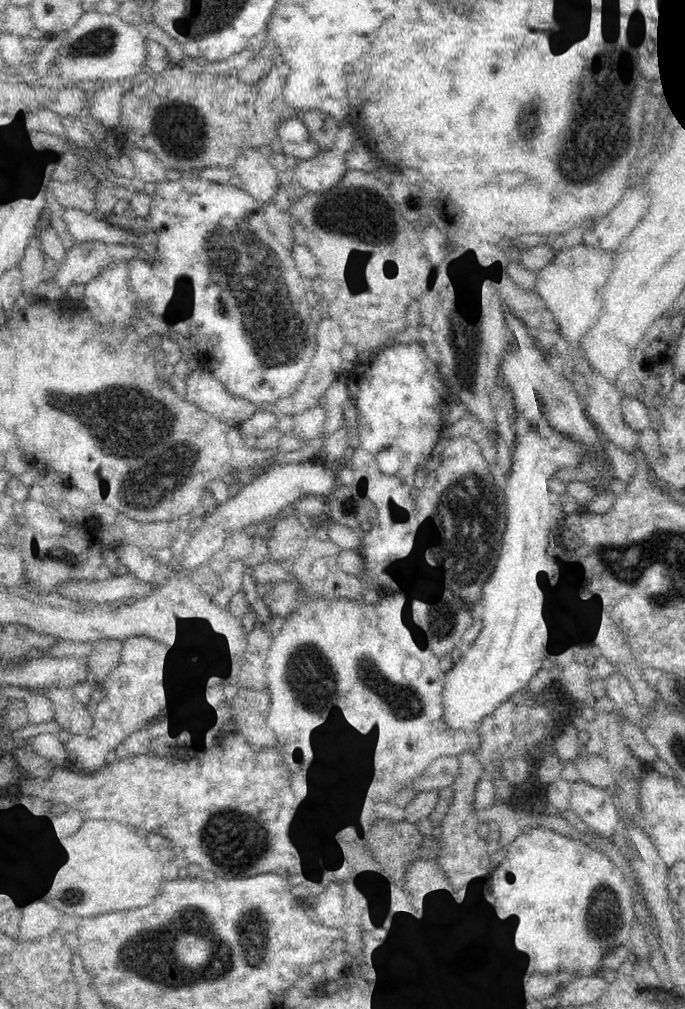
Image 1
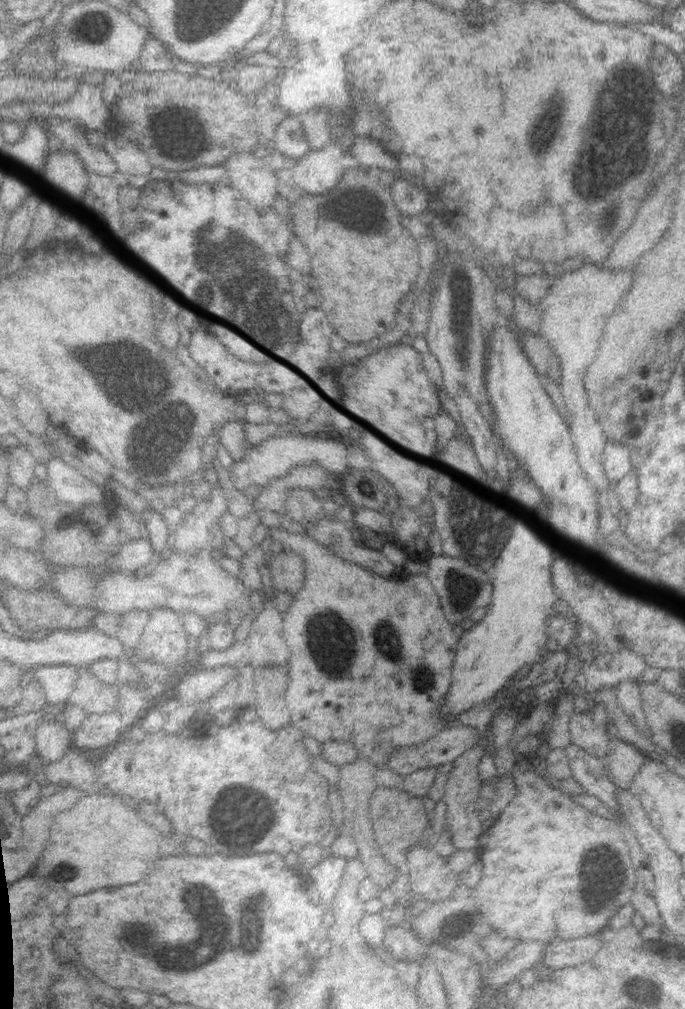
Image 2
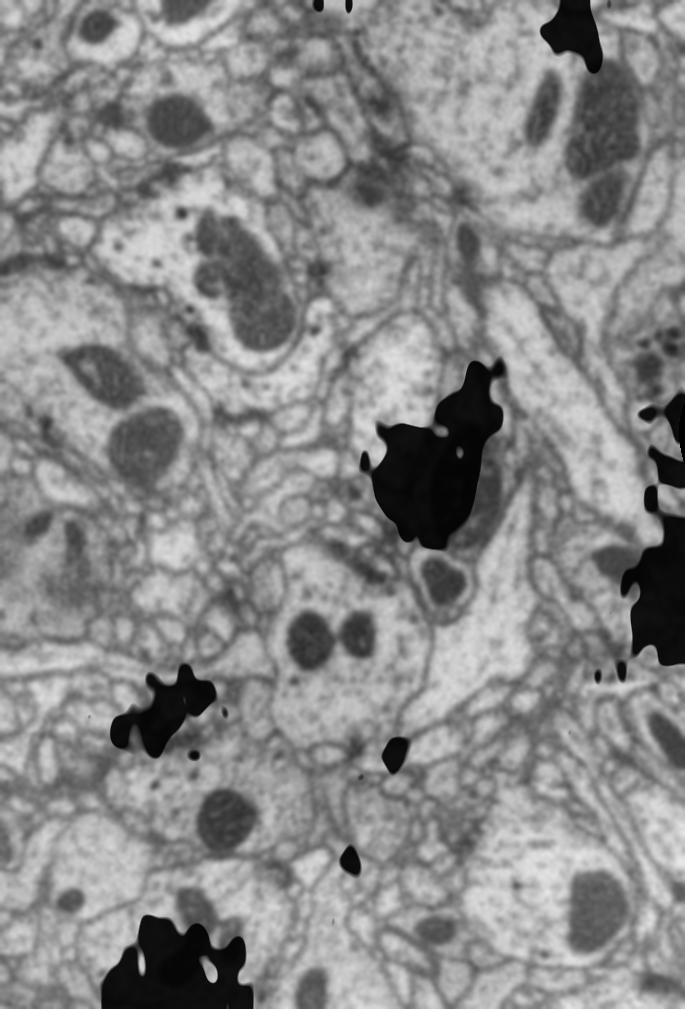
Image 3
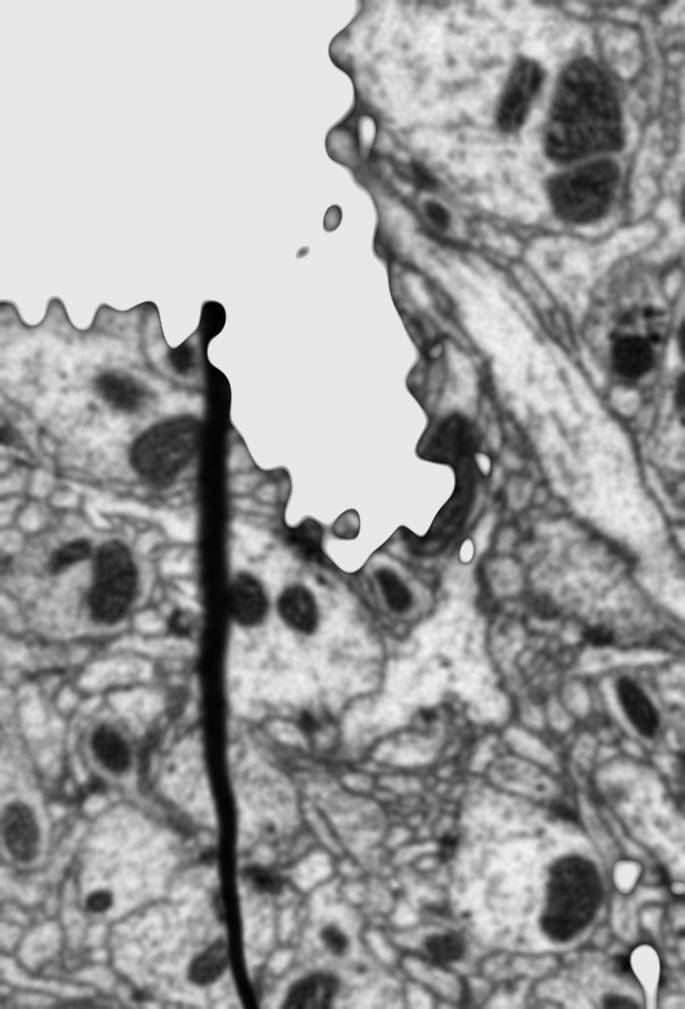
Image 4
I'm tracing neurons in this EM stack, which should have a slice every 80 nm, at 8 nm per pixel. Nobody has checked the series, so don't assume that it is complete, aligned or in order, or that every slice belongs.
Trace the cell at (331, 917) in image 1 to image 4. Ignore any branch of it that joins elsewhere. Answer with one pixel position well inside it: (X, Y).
(316, 868)

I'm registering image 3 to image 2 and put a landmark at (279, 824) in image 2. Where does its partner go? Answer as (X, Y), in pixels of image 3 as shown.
(260, 825)

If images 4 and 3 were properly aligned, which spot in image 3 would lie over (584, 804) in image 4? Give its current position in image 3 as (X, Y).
(610, 819)

